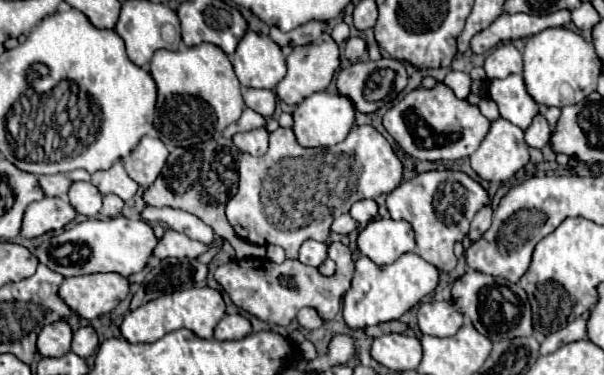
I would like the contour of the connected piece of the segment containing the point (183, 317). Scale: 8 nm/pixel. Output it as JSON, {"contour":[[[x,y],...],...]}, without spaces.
{"contour":[[[192,288],[192,290],[182,290],[176,294],[164,294],[152,302],[146,302],[144,306],[136,308],[134,312],[128,312],[120,324],[120,332],[122,336],[132,342],[132,344],[140,344],[140,342],[156,342],[160,340],[164,334],[186,328],[192,330],[198,338],[212,338],[214,334],[214,326],[220,322],[220,318],[224,316],[224,300],[222,294],[218,290],[212,288]]]}

